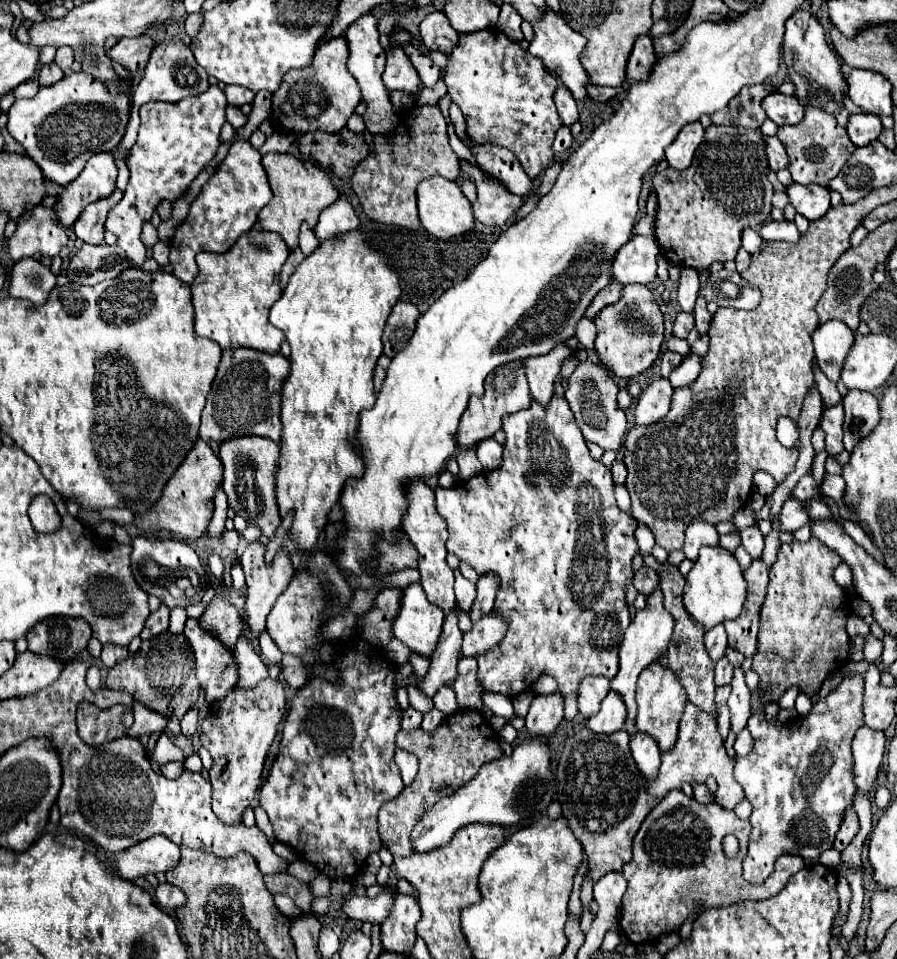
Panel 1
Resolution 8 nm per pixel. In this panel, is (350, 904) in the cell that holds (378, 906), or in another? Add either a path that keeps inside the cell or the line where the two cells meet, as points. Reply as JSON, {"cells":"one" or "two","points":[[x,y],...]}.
{"cells":"one","points":[[364,912]]}

